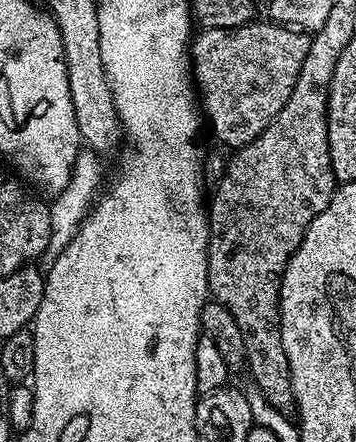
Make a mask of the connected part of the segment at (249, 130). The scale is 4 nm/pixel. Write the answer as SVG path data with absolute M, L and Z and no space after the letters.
M254 21L242 27L205 29L192 40L191 70L199 92L199 106L207 127L221 143L236 149L255 141L287 105L299 69L307 61L310 36L272 21Z

